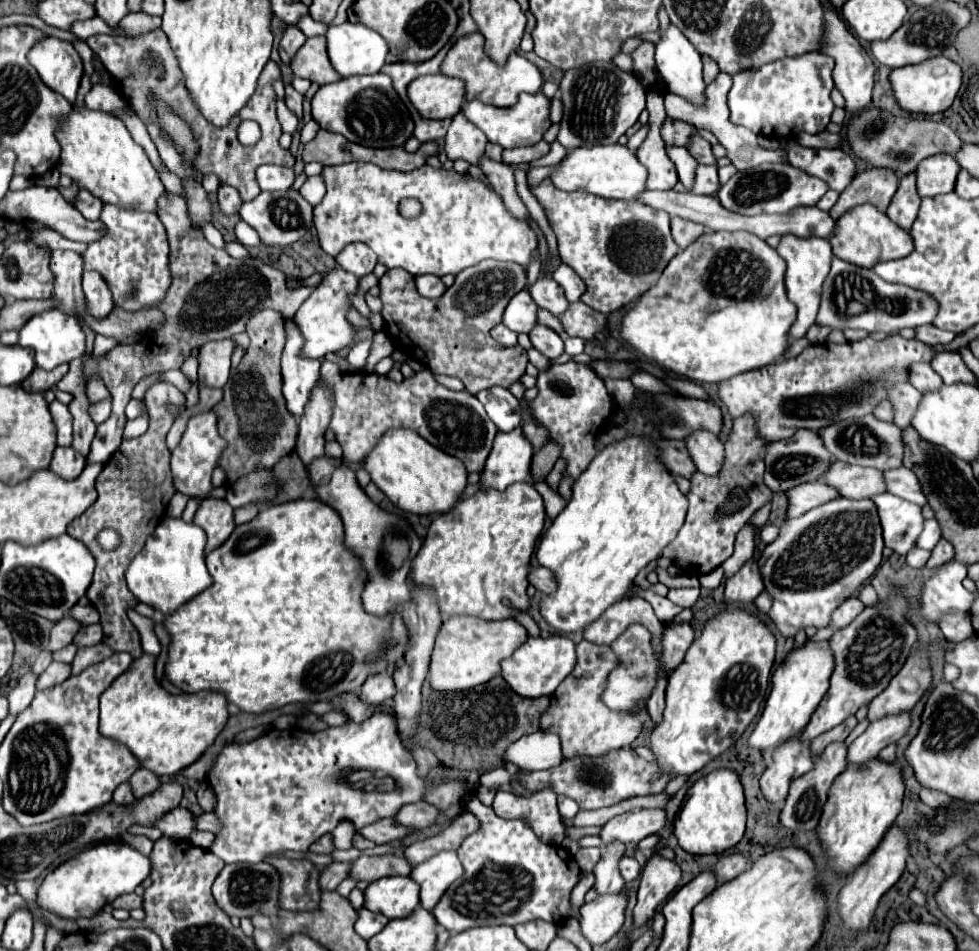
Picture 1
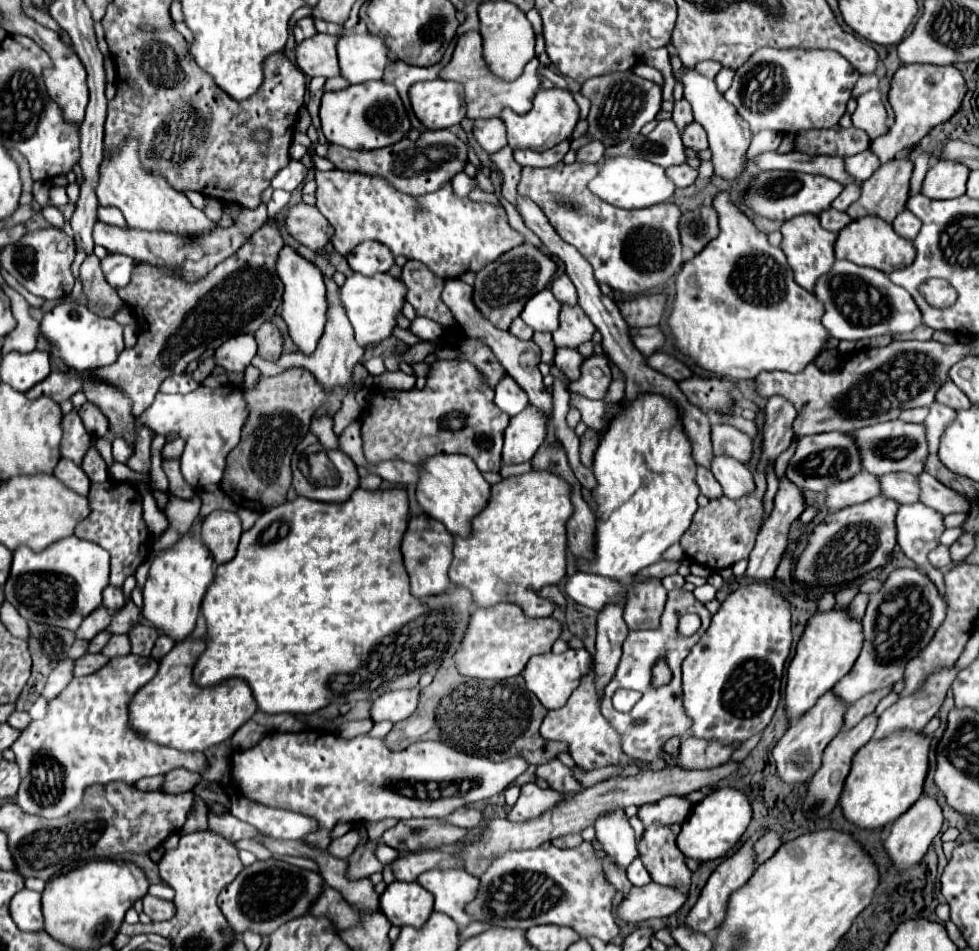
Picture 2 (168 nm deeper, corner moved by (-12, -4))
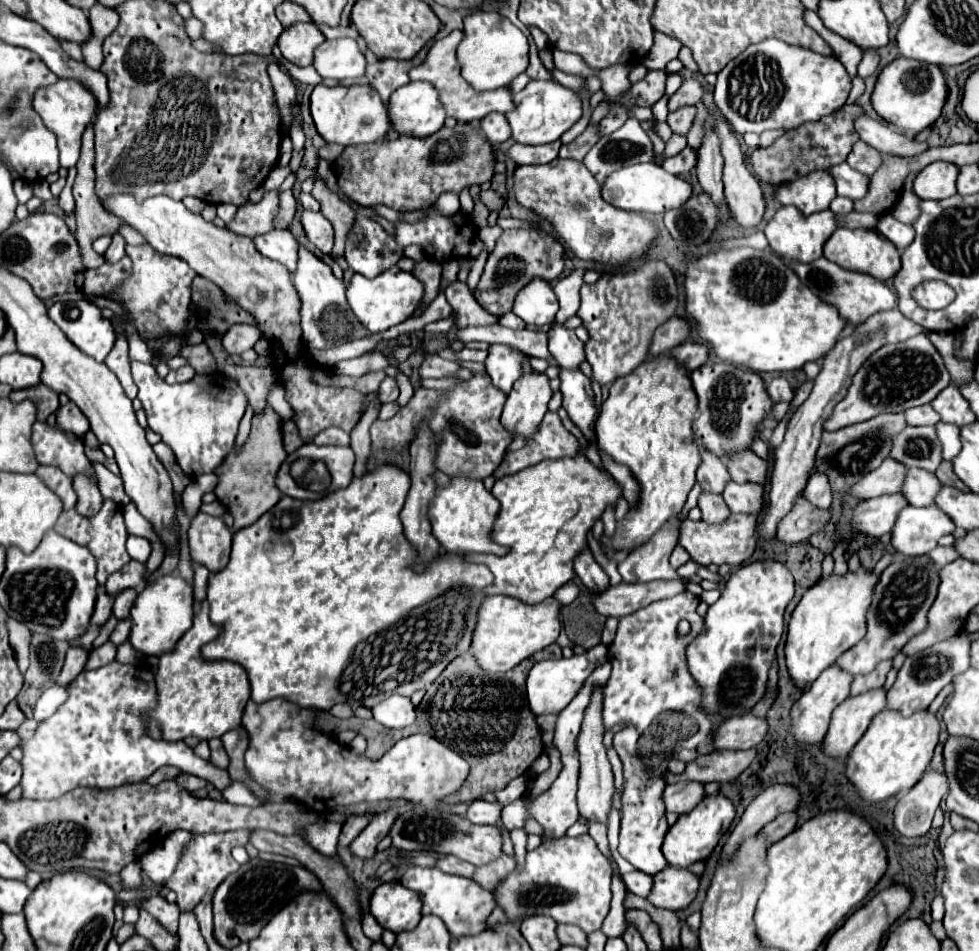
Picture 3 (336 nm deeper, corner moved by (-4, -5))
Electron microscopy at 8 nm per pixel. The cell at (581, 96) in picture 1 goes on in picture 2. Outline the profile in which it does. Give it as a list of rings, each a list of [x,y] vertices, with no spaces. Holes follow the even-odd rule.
[[[631,71],[607,73],[585,81],[581,93],[591,99],[591,111],[587,121],[593,139],[599,139],[609,147],[617,145],[619,141],[625,141],[629,135],[639,133],[641,127],[653,121],[661,111],[661,89],[663,89],[661,85],[641,79]]]

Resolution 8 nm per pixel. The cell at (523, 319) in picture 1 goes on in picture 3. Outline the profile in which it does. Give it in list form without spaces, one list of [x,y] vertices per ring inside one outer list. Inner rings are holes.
[[[533,280],[523,290],[519,290],[513,306],[513,312],[529,326],[553,324],[557,310],[557,298],[551,284],[545,280]]]

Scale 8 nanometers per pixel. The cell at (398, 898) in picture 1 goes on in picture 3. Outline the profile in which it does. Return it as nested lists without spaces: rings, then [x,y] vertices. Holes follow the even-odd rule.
[[[387,882],[375,888],[369,910],[383,928],[397,934],[413,930],[419,924],[421,898],[413,890],[407,890],[401,882]]]

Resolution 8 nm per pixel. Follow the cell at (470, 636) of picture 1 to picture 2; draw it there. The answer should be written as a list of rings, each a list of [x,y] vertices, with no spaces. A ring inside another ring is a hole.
[[[499,603],[477,609],[469,621],[467,637],[455,655],[459,673],[475,679],[507,679],[519,675],[533,655],[551,651],[561,635],[561,623],[555,617],[527,617],[519,605]]]

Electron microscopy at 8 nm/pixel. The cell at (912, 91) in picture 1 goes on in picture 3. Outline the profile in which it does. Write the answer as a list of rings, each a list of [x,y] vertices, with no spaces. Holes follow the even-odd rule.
[[[897,58],[881,70],[871,96],[875,112],[885,122],[901,128],[911,138],[921,130],[929,128],[941,116],[945,100],[947,100],[947,82],[943,72],[937,66],[907,58]]]

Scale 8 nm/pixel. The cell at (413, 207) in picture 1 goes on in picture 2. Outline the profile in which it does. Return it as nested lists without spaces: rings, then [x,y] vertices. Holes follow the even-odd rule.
[[[423,131],[417,141],[403,139],[395,145],[373,149],[373,151],[351,151],[339,145],[329,145],[327,159],[335,163],[337,169],[349,171],[349,173],[365,173],[383,177],[389,181],[397,191],[419,197],[431,191],[441,189],[445,183],[449,183],[457,173],[461,173],[467,165],[467,143],[461,141],[453,131]]]

